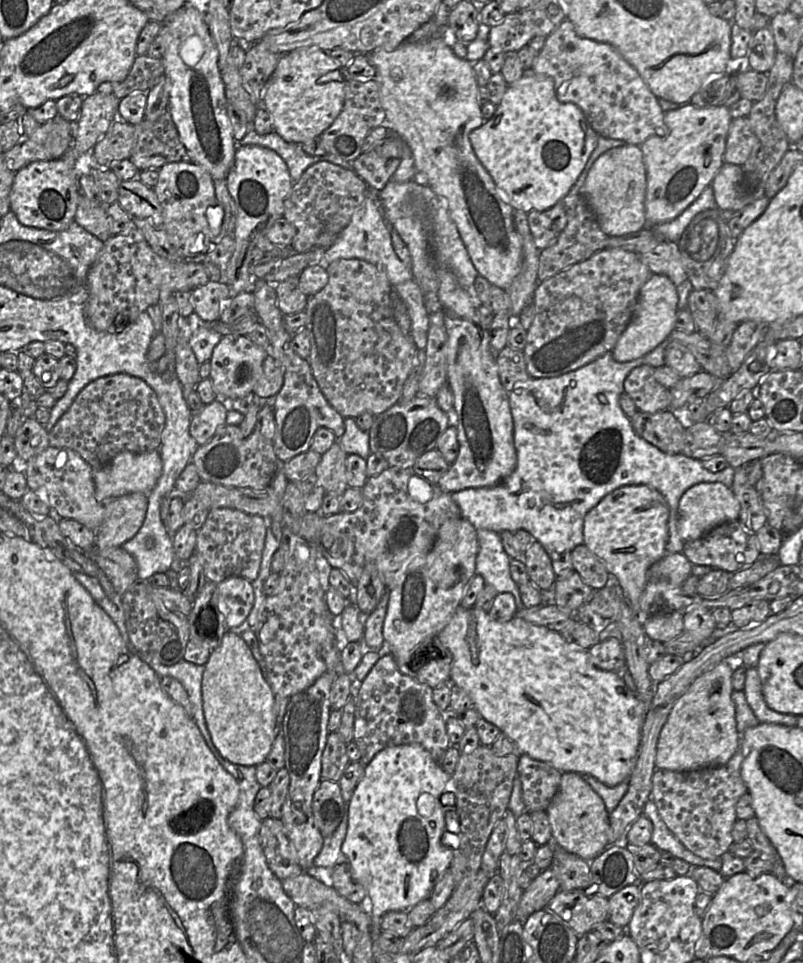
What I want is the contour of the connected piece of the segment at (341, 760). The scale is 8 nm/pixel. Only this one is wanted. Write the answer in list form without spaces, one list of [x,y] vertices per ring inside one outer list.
[[[338,731],[328,734],[321,763],[321,778],[339,782],[350,761],[347,755],[347,744]]]

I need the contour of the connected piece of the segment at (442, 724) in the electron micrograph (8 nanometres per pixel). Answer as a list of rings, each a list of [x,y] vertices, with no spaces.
[[[383,651],[381,658],[374,664],[361,684],[355,687],[355,722],[353,741],[360,753],[360,762],[367,765],[384,748],[406,744],[419,744],[426,749],[433,760],[442,759],[451,746],[446,733],[446,716],[433,701],[433,688],[418,682],[413,677],[403,674],[397,667],[391,654]]]

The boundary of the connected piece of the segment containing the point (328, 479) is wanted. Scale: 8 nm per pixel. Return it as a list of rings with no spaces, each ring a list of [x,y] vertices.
[[[338,440],[328,451],[321,455],[315,475],[326,493],[342,496],[347,489],[346,458],[347,454],[340,447]]]

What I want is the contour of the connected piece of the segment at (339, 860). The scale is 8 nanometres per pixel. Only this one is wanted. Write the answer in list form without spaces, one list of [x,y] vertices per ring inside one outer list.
[[[345,803],[342,820],[335,832],[324,838],[323,846],[319,854],[314,859],[315,867],[333,869],[334,867],[348,863],[347,857],[342,853],[341,846],[345,839],[348,827],[348,805]]]

